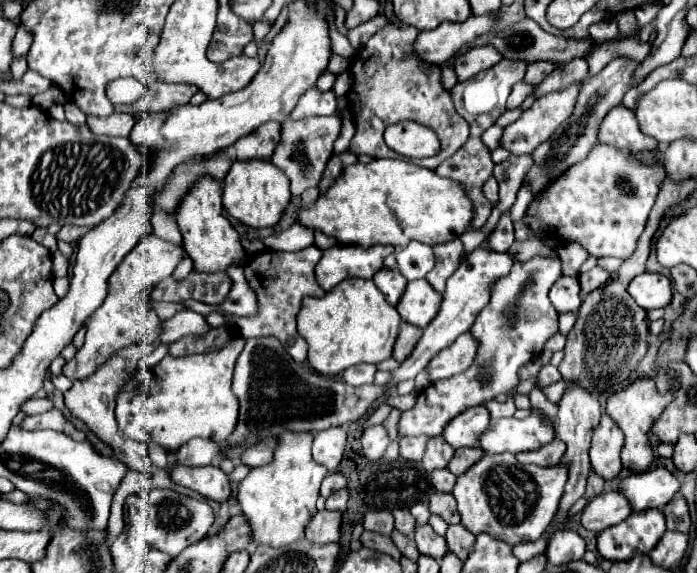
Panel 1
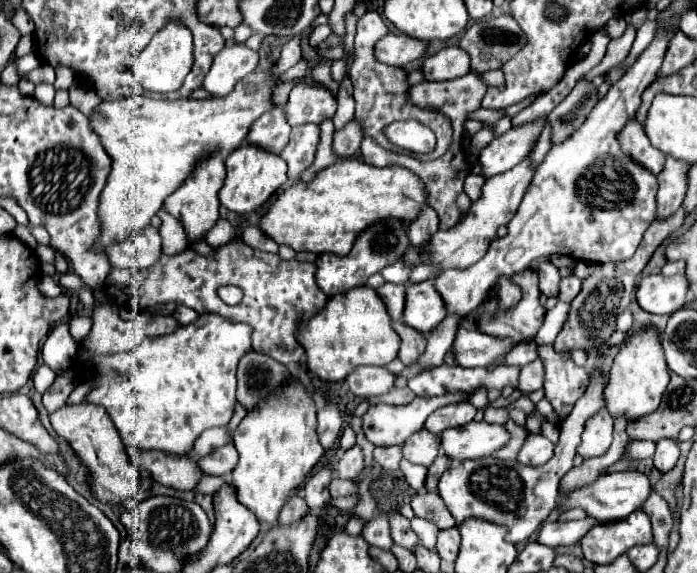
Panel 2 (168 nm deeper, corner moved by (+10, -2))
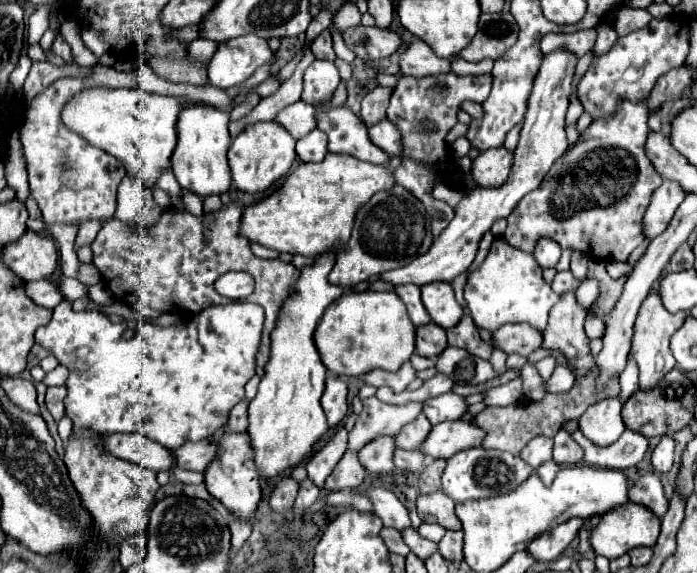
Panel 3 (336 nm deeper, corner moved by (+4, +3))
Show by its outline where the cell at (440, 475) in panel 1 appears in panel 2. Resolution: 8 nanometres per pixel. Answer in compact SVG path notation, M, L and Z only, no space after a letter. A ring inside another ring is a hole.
M402 460L400 470L404 472L408 484L410 484L414 490L424 490L424 486L426 486L426 476L428 476L428 470L426 470L424 466L410 464L408 460Z

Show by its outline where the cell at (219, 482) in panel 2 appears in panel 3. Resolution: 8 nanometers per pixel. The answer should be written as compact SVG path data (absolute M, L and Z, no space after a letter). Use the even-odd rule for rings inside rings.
M174 469L172 473L174 473L174 477L176 477L180 483L186 483L186 485L198 485L198 483L204 481L204 475L202 475L202 473L184 471L184 469Z

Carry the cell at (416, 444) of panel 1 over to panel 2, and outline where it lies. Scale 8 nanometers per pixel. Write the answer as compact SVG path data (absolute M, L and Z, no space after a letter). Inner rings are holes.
M380 446L374 450L374 458L384 470L398 470L402 460L402 446Z

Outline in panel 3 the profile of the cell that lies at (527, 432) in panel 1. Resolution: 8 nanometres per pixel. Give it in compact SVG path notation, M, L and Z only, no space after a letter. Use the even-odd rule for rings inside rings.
M444 421L432 427L428 437L420 443L420 453L432 459L450 459L456 451L478 447L484 439L484 431L468 421Z

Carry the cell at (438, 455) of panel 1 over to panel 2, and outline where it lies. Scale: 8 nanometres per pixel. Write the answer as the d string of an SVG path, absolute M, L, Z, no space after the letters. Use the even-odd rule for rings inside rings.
M428 430L416 432L402 446L402 454L408 462L420 464L420 466L426 466L426 468L434 462L438 452L440 452L440 438L434 436L432 432L428 432Z

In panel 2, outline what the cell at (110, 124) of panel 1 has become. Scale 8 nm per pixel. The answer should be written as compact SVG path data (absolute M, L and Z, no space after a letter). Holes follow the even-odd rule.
M74 82L68 92L70 92L70 104L82 110L88 118L92 118L96 114L96 108L102 104L102 100L98 100L98 96L90 92L90 88L82 88L82 84L78 82Z

